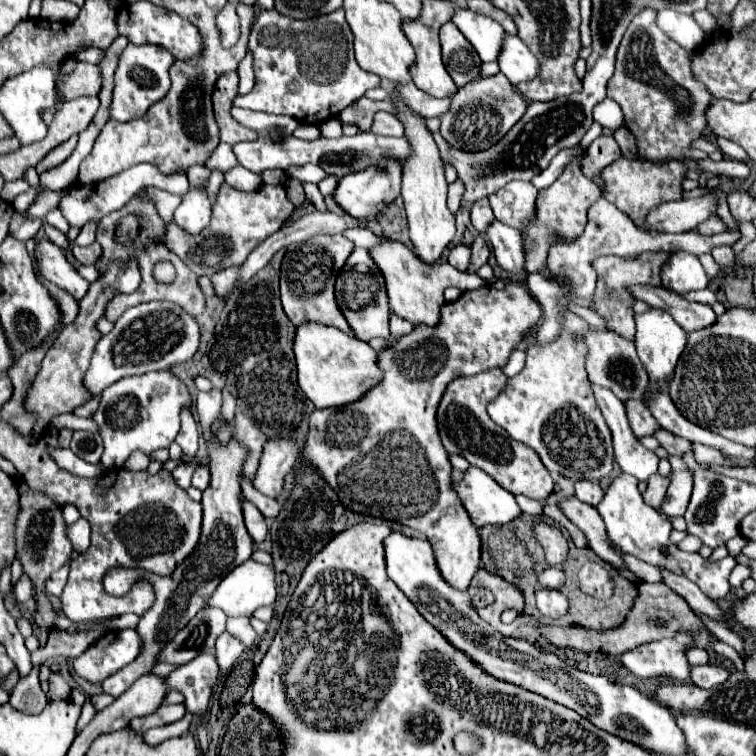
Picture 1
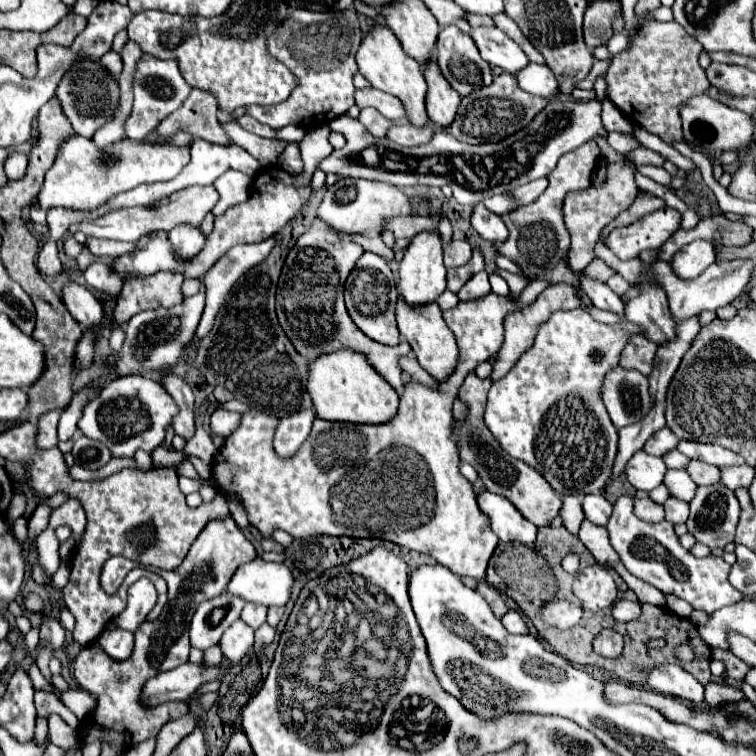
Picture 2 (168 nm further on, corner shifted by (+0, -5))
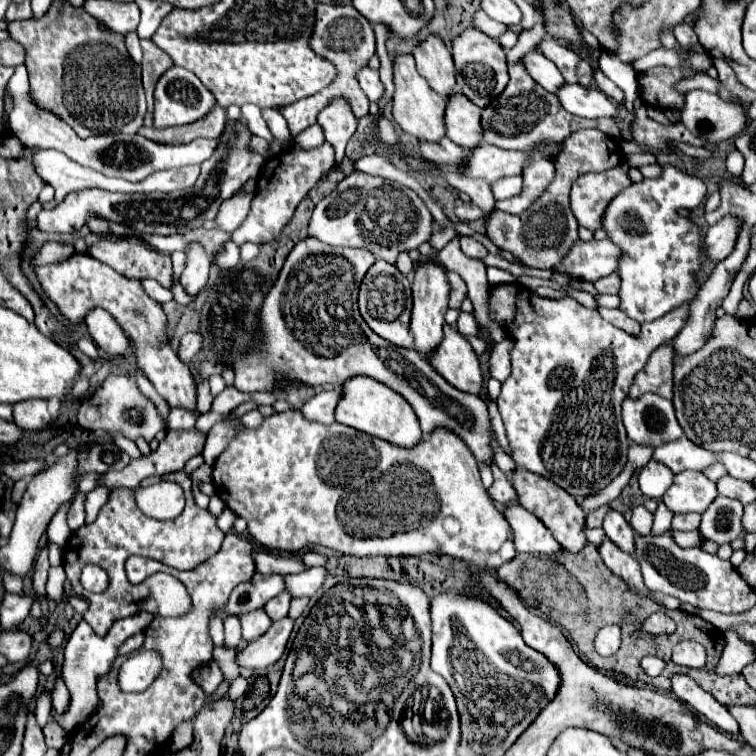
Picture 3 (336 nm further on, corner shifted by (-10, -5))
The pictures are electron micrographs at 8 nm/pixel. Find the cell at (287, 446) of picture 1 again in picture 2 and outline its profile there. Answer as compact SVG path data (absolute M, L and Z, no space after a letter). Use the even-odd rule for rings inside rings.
M302 409L298 413L280 419L280 425L276 429L276 439L274 439L275 452L284 458L293 456L310 435L314 419L316 419L314 409Z

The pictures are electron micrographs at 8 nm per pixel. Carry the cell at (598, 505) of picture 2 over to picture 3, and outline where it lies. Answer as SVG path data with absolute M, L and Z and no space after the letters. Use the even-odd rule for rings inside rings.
M610 509L604 517L604 531L606 535L626 553L632 553L632 535L634 529L630 527L630 523L624 519L624 515L616 509Z

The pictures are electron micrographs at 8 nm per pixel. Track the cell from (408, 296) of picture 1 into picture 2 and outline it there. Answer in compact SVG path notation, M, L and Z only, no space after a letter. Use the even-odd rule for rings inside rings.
M402 297L398 299L398 307L396 307L396 321L398 321L398 329L402 333L402 337L410 343L418 363L438 381L444 383L452 371L456 369L458 363L458 345L456 345L456 337L454 333L448 329L448 325L442 319L442 311L436 303L430 305L422 305L422 307L414 307L410 309Z

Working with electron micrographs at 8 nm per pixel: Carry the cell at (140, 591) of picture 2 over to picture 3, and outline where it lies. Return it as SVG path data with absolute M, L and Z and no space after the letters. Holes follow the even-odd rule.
M139 612L136 615L118 619L112 629L108 631L106 637L98 637L92 627L86 621L80 621L80 625L72 631L66 649L64 649L64 663L62 663L62 679L72 695L70 707L64 715L56 715L56 711L52 709L52 715L58 719L58 723L70 733L74 731L78 725L82 725L98 707L98 695L96 695L96 679L104 673L108 673L108 667L112 667L114 659L116 659L116 649L120 647L120 643L136 633L144 633L144 629L150 625L154 617L147 612Z

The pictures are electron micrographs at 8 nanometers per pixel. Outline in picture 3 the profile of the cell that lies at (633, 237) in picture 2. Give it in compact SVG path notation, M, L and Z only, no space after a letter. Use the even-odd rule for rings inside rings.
M602 239L602 241L578 241L564 257L564 265L560 265L562 273L572 273L572 277L580 281L596 281L600 277L606 277L618 269L622 251L616 243Z

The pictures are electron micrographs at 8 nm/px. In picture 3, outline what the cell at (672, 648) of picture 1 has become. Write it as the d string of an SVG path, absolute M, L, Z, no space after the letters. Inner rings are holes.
M676 673L672 677L672 691L682 703L696 709L696 713L706 717L712 725L716 725L728 733L738 733L738 725L736 725L734 717L726 711L726 707L722 703L718 703L708 691L704 691L692 677Z

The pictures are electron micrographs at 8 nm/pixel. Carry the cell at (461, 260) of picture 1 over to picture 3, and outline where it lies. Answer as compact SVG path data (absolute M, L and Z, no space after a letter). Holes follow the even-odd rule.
M460 237L460 249L464 255L476 257L476 259L484 259L488 255L486 247L482 243L478 243L474 237Z

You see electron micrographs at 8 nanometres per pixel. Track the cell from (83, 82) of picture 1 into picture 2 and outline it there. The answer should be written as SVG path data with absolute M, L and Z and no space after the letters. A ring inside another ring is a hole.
M108 51L108 53L100 59L100 63L108 69L108 73L110 73L112 77L118 77L118 73L122 71L122 57L120 57L120 53L116 53L116 51Z

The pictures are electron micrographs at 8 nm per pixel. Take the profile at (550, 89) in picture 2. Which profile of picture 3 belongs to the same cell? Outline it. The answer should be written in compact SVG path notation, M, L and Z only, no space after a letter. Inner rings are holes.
M564 83L556 91L560 105L580 117L614 117L616 105L598 89L584 89L578 83Z

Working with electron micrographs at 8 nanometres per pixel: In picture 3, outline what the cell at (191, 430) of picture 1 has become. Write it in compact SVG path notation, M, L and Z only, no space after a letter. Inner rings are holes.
M76 253L68 261L62 261L62 263L42 265L36 269L36 275L38 275L46 295L58 305L60 313L70 323L80 323L84 319L84 315L94 307L102 307L112 317L116 317L116 321L120 323L124 333L136 345L138 367L146 373L146 377L152 381L156 391L162 395L162 399L170 407L188 409L192 413L196 411L196 397L198 397L196 379L194 379L192 371L188 369L188 365L184 365L178 359L178 355L172 351L172 347L168 345L166 315L162 313L160 303L156 303L154 299L150 299L144 293L140 281L128 279L128 277L116 273L112 267L96 261L94 257L90 257L86 253L82 253L82 255Z

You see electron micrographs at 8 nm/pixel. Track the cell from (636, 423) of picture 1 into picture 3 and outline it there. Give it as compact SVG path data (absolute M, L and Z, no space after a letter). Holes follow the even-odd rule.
M680 437L676 441L668 441L668 443L660 445L654 451L652 459L664 463L674 473L680 473L686 469L702 471L704 467L708 467L716 461L714 453L708 453L706 449L700 449L698 445L692 445L692 441L688 441L688 437Z

